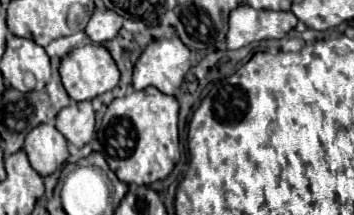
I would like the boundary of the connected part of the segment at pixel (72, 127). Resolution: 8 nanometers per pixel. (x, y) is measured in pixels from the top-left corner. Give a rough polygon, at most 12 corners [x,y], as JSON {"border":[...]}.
{"border":[[75,102],[57,114],[55,128],[83,148],[95,132],[91,102]]}

